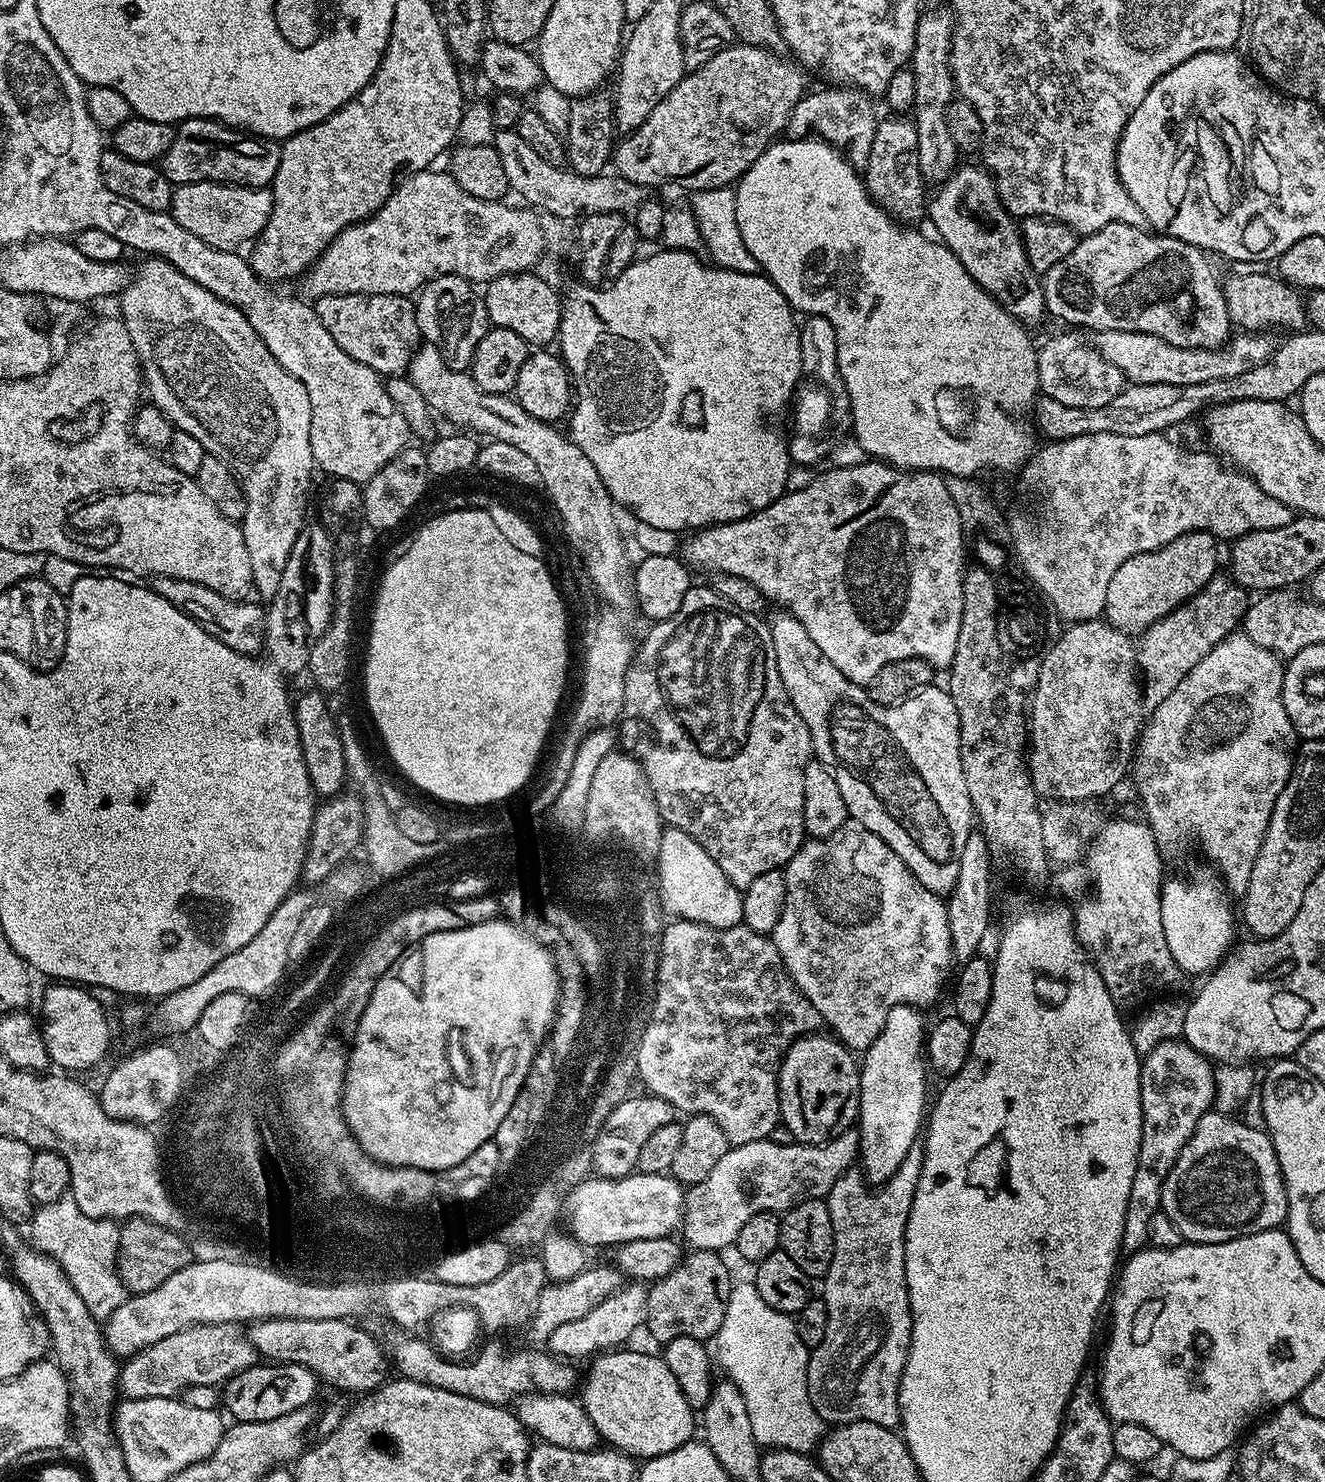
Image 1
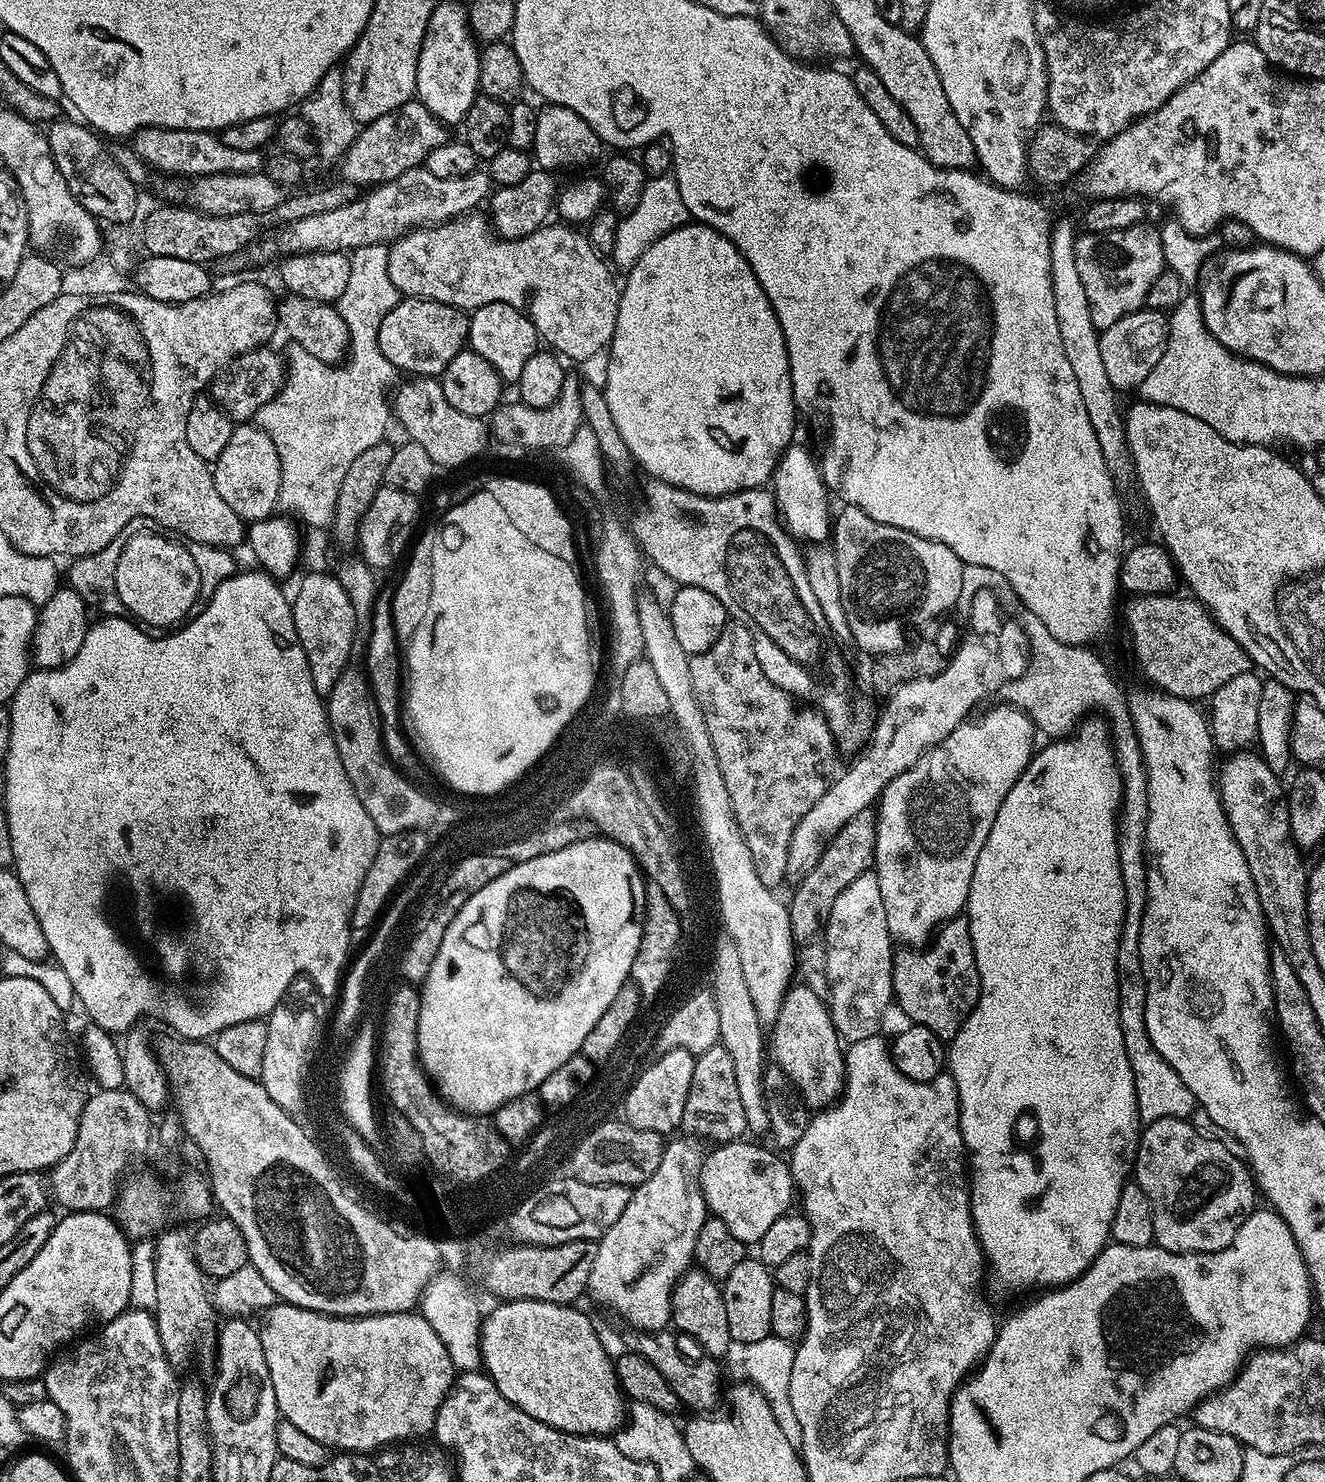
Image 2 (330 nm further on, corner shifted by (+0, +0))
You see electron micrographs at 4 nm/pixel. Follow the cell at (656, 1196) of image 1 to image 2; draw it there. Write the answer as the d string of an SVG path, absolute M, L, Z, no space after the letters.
M747 1139L733 1140L730 1144L713 1147L705 1155L700 1167L699 1183L704 1203L708 1205L709 1213L715 1219L726 1222L730 1234L738 1238L745 1246L756 1246L766 1230L770 1229L775 1220L785 1215L788 1208L794 1204L794 1185L792 1183L792 1170L787 1163L779 1160L775 1151L767 1152L756 1144L747 1144Z

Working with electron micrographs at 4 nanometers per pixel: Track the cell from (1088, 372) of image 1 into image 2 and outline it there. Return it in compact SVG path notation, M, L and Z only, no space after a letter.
M1145 307L1138 312L1131 312L1114 326L1100 332L1100 349L1102 350L1102 363L1106 366L1106 375L1118 390L1124 388L1139 389L1140 383L1158 366L1158 358L1168 345L1168 316L1163 311Z

